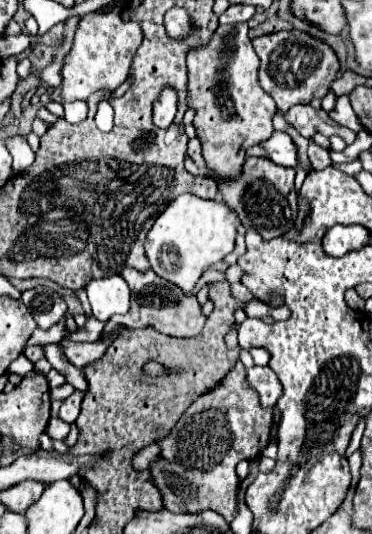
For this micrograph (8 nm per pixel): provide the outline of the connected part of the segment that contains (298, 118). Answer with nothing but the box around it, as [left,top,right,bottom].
[284,104,356,144]

